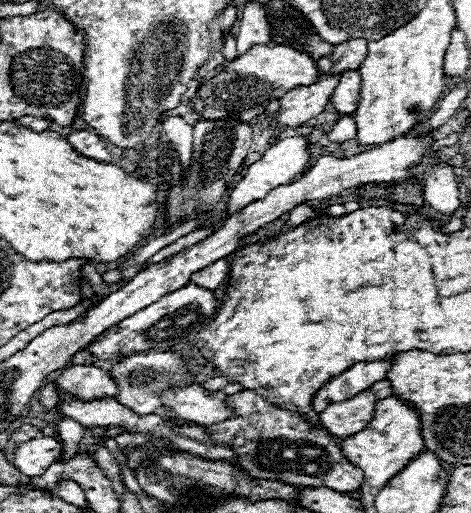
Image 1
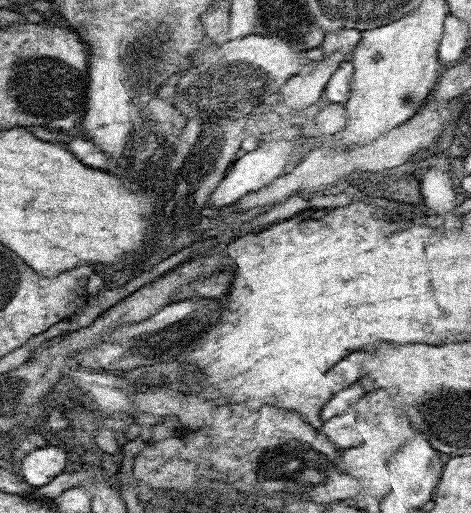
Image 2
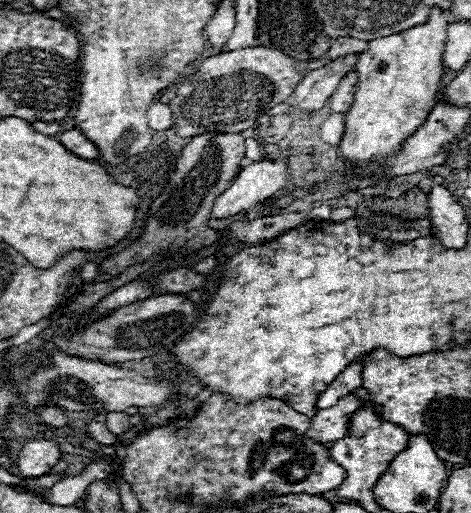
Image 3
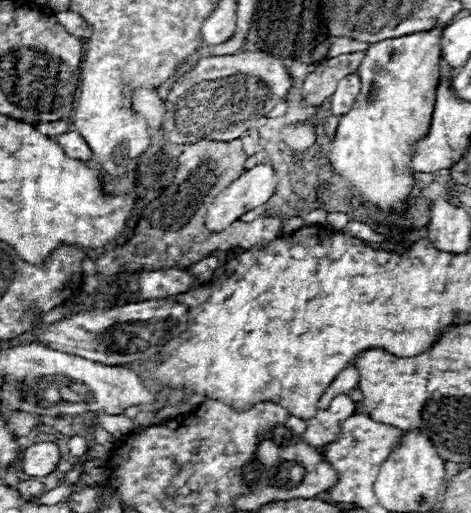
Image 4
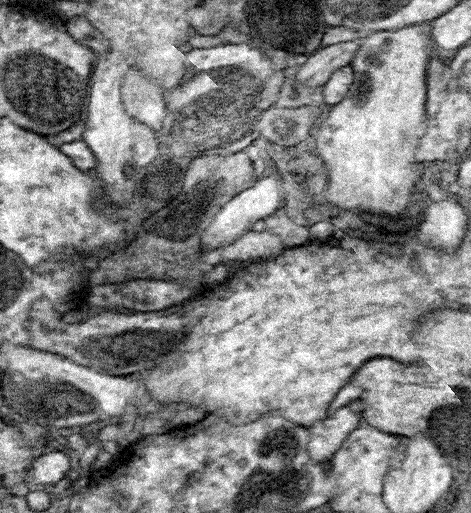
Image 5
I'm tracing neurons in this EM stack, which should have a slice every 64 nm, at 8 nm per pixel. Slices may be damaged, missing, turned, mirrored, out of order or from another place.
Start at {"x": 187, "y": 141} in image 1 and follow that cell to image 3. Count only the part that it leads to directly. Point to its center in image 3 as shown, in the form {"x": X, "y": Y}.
{"x": 160, "y": 116}

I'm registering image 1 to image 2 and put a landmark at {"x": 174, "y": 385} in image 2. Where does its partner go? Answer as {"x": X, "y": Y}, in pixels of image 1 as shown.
{"x": 168, "y": 375}

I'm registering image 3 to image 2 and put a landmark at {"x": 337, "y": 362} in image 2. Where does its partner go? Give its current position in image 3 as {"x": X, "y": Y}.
{"x": 343, "y": 372}

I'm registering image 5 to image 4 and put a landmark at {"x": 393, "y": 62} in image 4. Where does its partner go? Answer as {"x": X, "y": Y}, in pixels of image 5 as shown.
{"x": 385, "y": 52}

